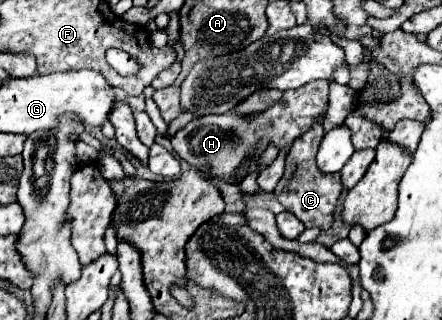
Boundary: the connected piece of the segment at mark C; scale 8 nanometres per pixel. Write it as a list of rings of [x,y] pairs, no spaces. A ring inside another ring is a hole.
[[[314,122],[310,126],[310,130],[306,130],[302,136],[298,136],[294,140],[294,144],[292,144],[288,156],[286,156],[284,176],[276,184],[274,196],[306,228],[318,226],[322,230],[328,230],[334,222],[334,210],[336,210],[336,204],[338,204],[338,198],[340,198],[340,192],[342,192],[342,180],[340,180],[340,172],[324,174],[316,166],[316,152],[318,152],[318,144],[320,144],[322,136],[324,136],[324,124]]]

